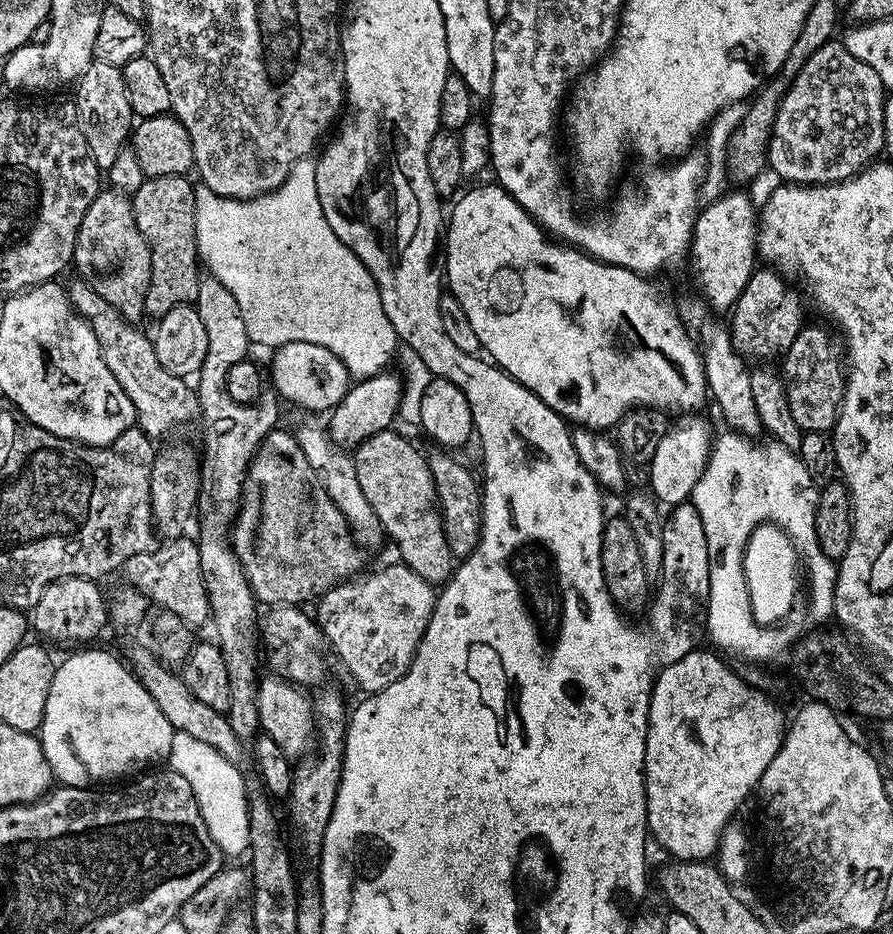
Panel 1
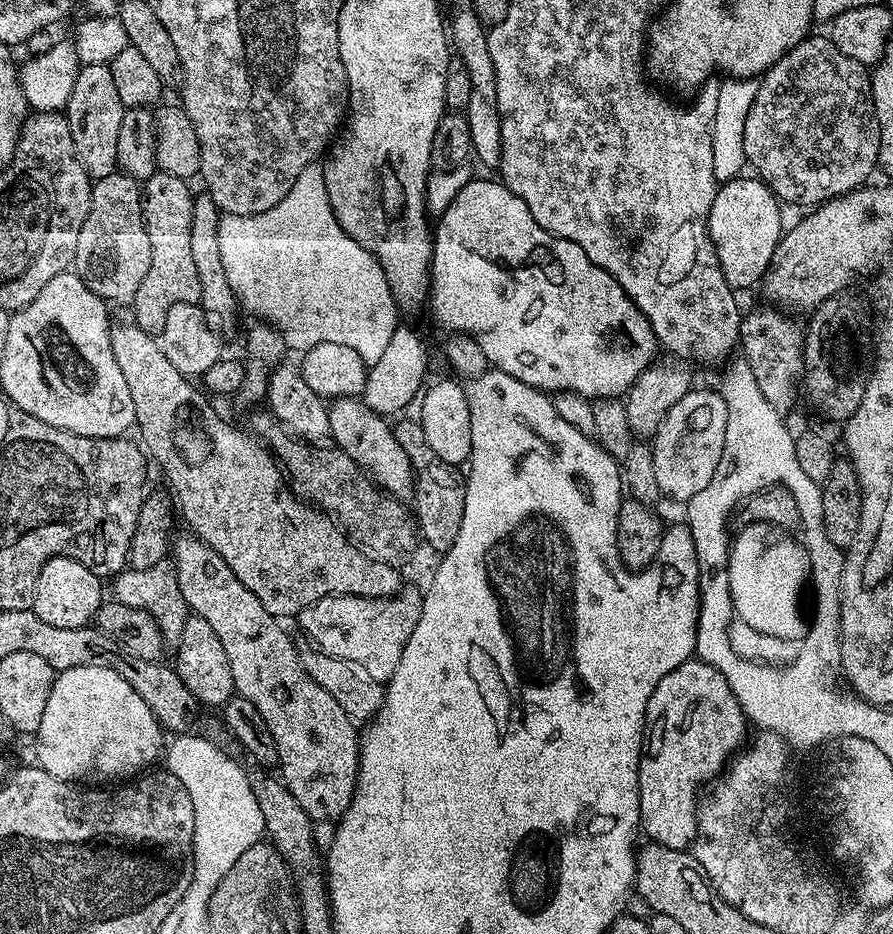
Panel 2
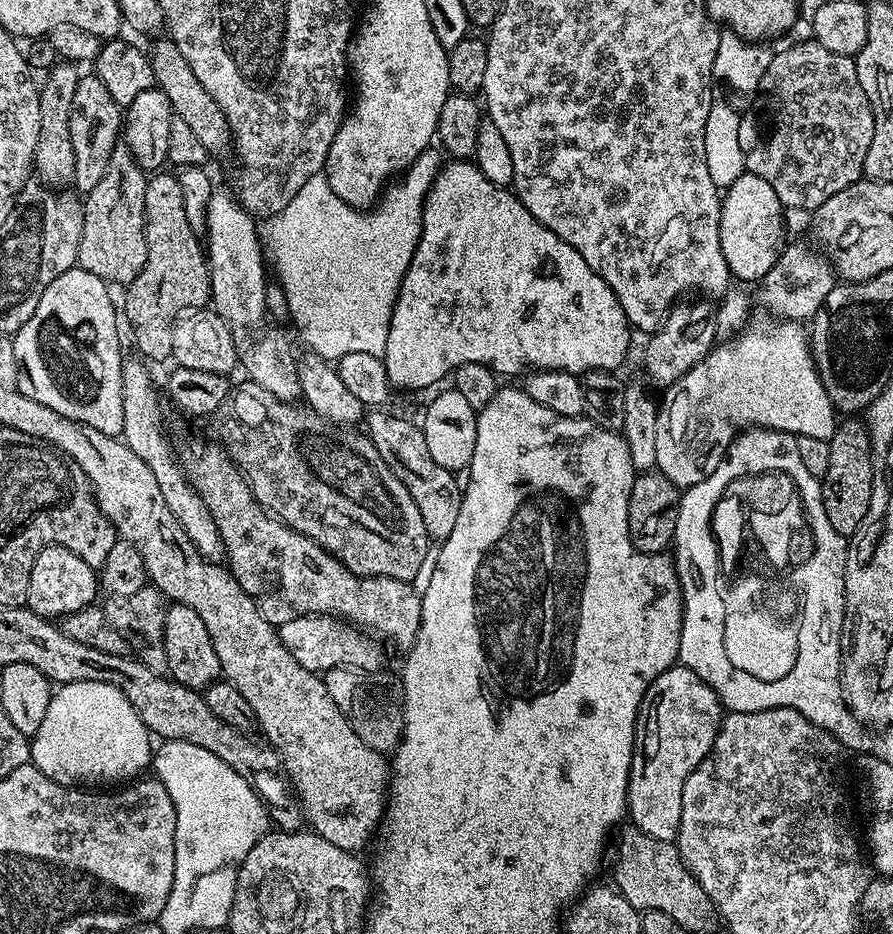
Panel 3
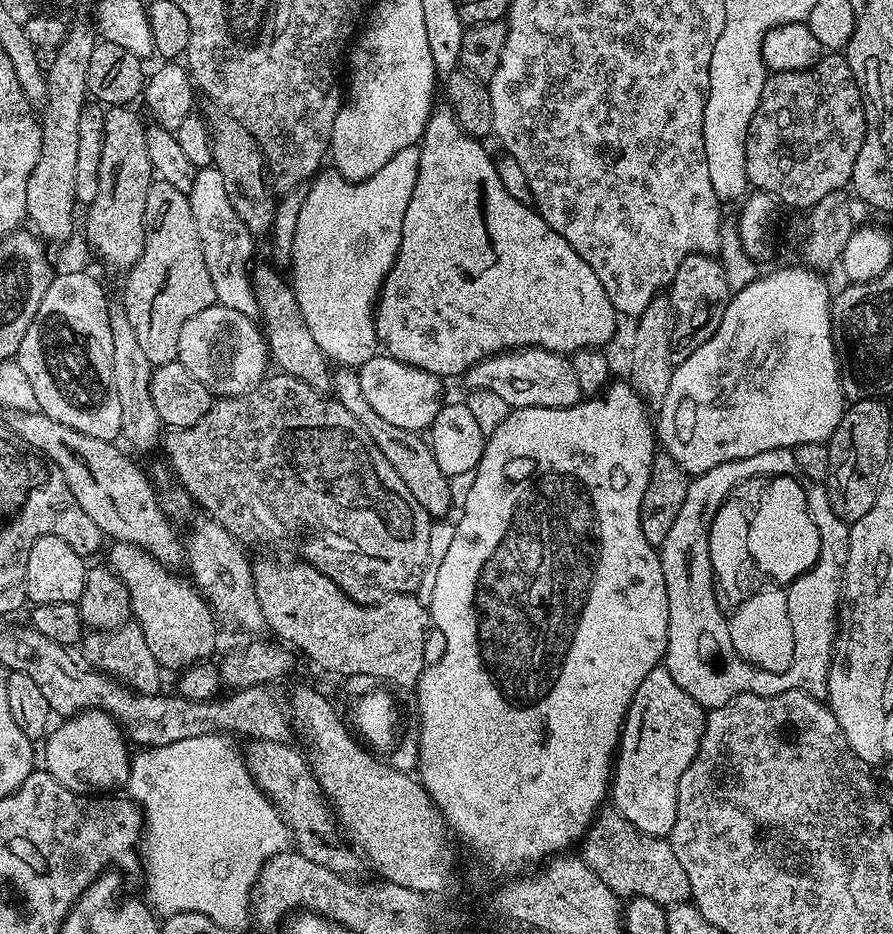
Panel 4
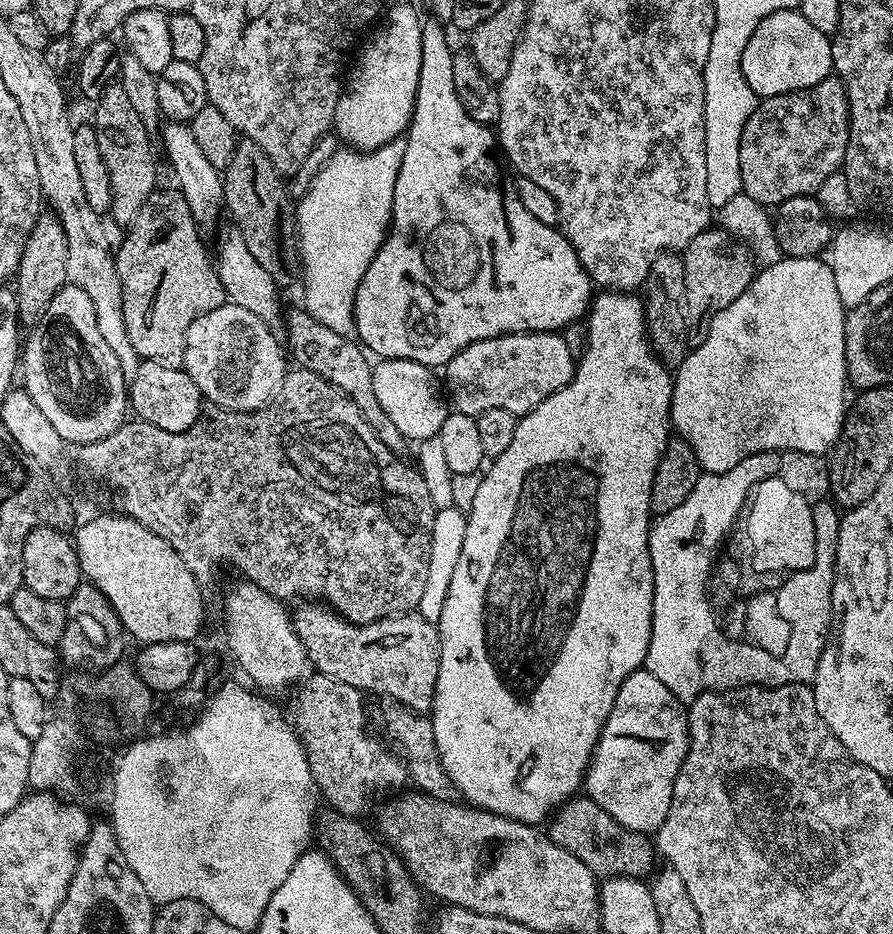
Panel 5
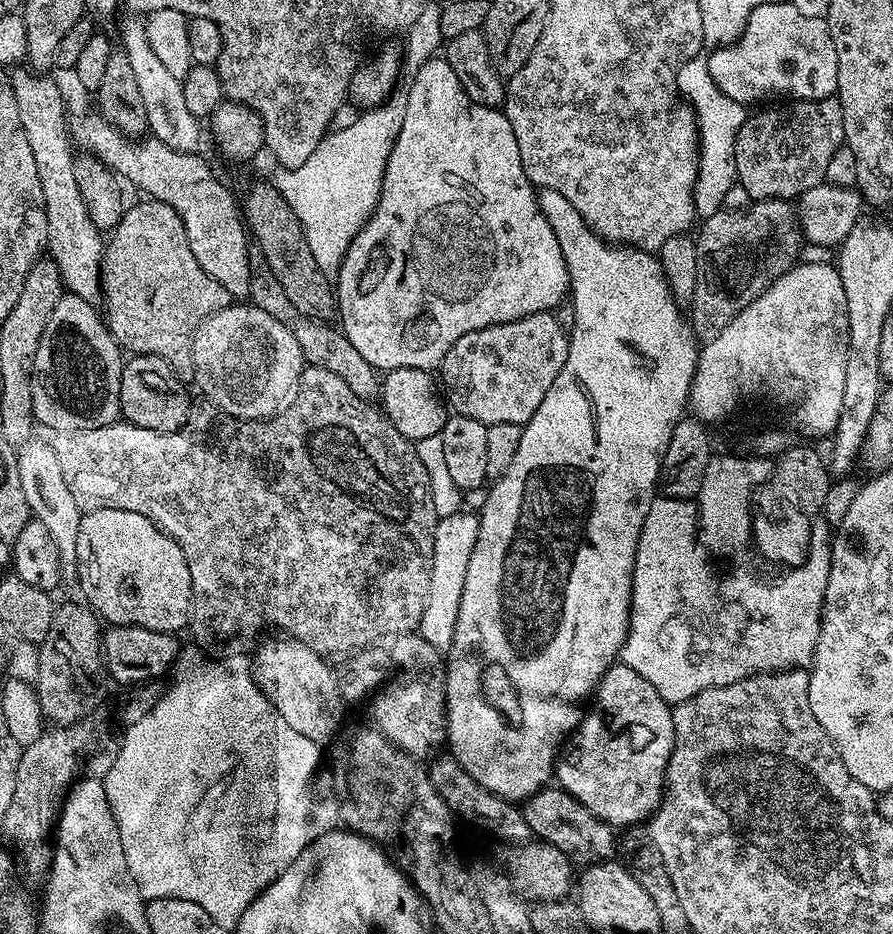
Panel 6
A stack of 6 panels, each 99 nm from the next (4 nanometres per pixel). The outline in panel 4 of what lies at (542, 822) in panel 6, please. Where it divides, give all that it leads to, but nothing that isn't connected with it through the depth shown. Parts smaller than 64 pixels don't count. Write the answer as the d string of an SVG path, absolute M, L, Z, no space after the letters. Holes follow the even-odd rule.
M604 810L592 821L588 831L584 833L584 839L578 845L578 855L580 859L614 890L614 894L621 898L650 898L650 902L658 902L665 906L685 903L691 897L690 878L686 878L686 870L682 870L682 865L678 863L678 858L674 854L671 843L663 836L651 836L642 830L638 830L627 818L615 810Z

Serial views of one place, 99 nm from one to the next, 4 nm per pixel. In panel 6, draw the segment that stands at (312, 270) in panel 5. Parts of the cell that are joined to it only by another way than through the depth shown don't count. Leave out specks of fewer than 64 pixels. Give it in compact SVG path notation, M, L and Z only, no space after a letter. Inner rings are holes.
M397 87L387 102L361 111L354 126L347 127L346 130L329 132L318 146L318 150L314 150L314 154L310 154L310 158L306 158L302 166L277 171L274 186L298 218L306 234L310 254L314 254L314 262L318 262L320 269L326 273L339 272L340 263L344 261L350 242L354 242L356 235L364 229L364 221L371 218L372 211L376 209L376 204L380 200L386 162L398 138L398 130L402 130L402 118L406 118L407 101L407 87Z

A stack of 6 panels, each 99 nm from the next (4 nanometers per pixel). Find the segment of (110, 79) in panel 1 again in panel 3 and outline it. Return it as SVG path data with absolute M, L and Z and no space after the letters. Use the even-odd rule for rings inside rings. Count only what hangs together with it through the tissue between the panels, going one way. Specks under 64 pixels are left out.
M94 74L81 75L74 102L70 106L70 142L74 142L74 178L71 187L86 194L98 186L106 166L110 166L112 151L122 136L122 106L110 98L106 85Z

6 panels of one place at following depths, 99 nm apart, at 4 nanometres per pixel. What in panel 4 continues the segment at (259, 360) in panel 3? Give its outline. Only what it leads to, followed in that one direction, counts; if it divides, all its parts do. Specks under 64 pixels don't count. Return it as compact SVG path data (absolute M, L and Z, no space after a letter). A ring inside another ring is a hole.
M214 166L197 171L189 200L202 242L203 262L209 271L217 303L247 316L257 315L257 299L254 298L251 279L255 237L230 204L222 174Z

